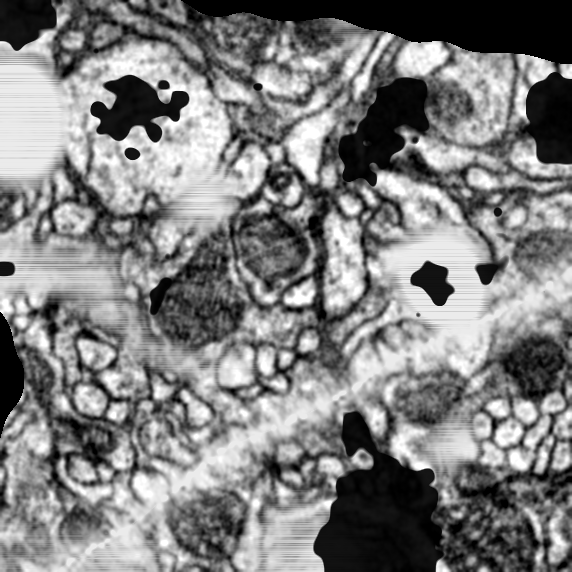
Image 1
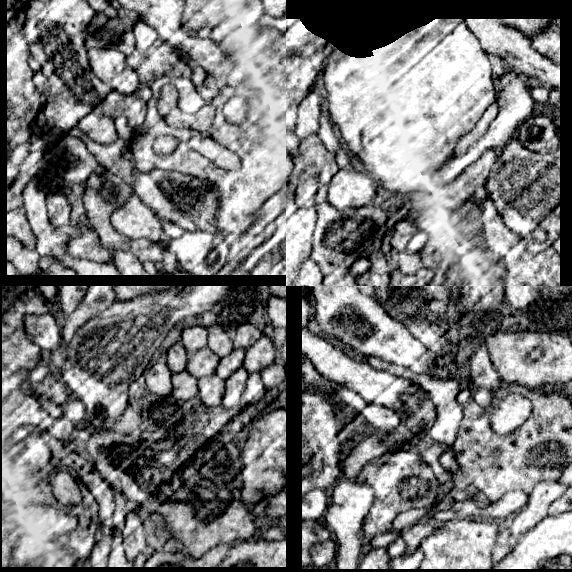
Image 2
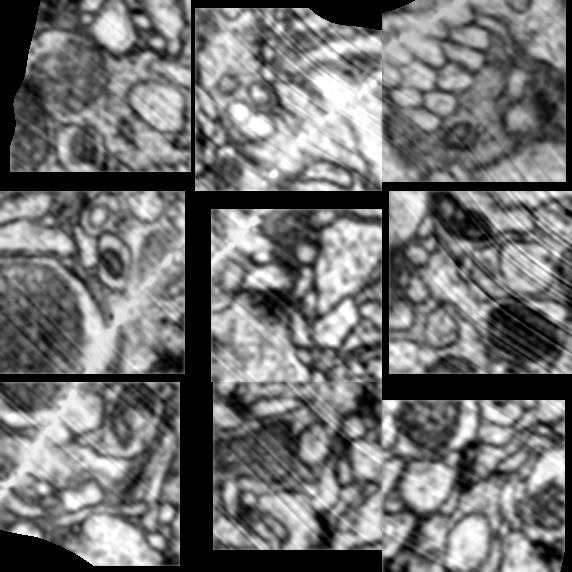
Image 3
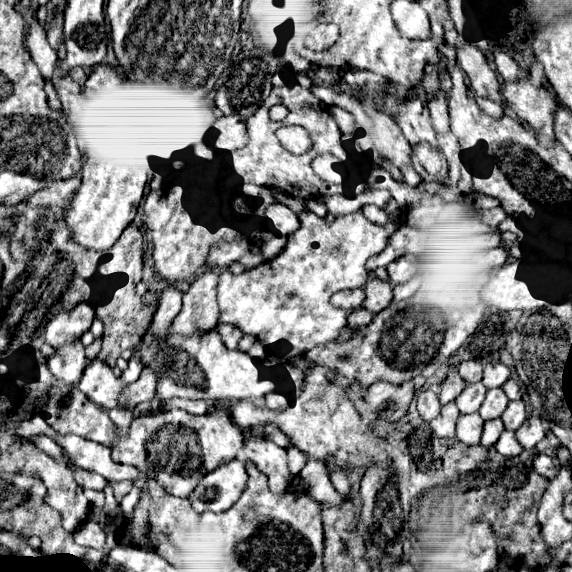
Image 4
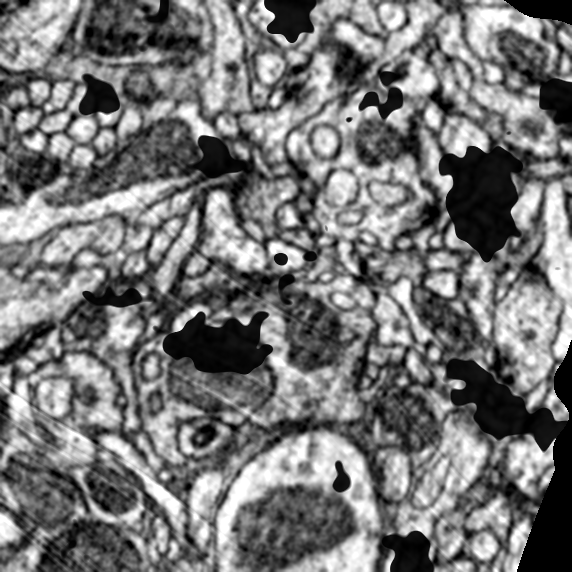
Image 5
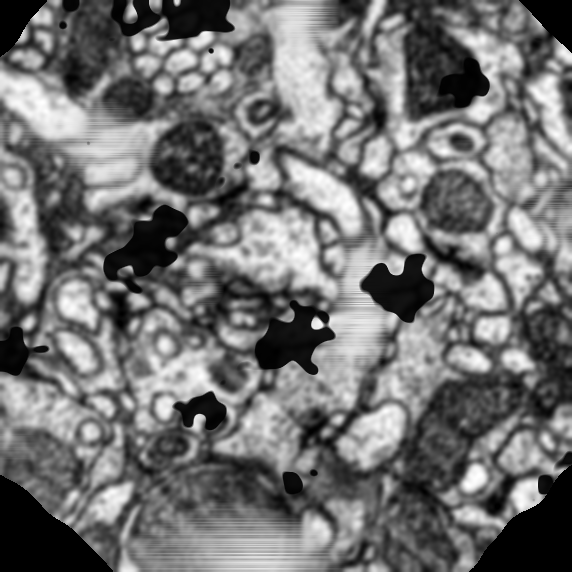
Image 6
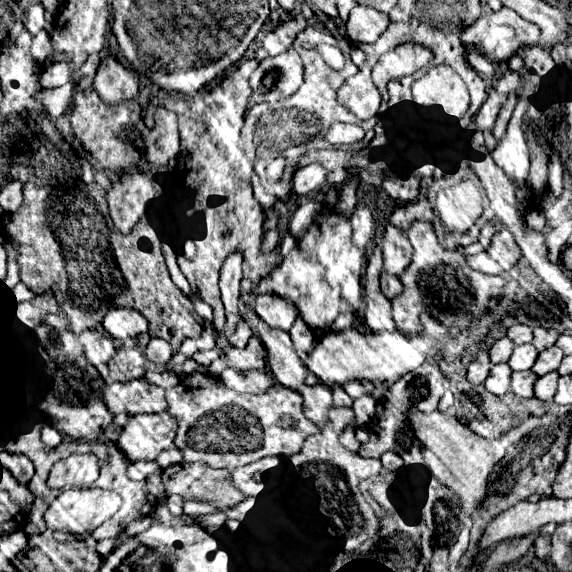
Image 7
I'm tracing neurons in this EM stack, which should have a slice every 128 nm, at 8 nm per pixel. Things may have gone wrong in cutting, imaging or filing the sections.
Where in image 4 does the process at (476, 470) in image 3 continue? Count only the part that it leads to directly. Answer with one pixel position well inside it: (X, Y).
(172, 516)

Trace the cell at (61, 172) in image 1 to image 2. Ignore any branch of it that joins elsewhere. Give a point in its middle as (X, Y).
(327, 133)

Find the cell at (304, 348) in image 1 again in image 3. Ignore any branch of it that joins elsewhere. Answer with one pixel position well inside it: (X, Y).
(319, 218)

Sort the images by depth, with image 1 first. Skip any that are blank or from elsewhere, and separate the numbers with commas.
1, 2, 5, 3, 7, 6, 4

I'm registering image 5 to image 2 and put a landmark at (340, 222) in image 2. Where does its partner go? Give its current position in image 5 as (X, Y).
(419, 433)

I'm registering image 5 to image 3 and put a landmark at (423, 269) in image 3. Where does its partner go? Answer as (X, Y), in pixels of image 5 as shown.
(271, 152)

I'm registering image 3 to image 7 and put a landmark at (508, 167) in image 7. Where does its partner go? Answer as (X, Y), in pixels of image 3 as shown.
(214, 70)

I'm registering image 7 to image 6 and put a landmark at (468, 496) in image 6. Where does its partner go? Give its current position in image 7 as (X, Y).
(21, 204)

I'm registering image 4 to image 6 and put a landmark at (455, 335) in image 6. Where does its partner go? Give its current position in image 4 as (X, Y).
(96, 342)

